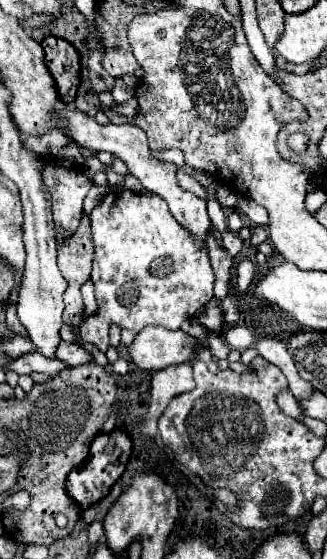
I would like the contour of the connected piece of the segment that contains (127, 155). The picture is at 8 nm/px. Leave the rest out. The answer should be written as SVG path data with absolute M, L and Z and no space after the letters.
M63 110L61 112L67 120L69 126L65 128L67 136L71 136L81 148L91 148L91 150L105 150L117 158L121 158L129 172L139 178L139 182L143 184L143 188L147 188L151 194L159 194L167 204L171 214L175 216L175 220L179 224L183 224L183 228L187 228L187 232L191 232L195 246L199 250L207 250L207 238L211 234L211 220L207 216L207 204L205 200L197 198L193 192L183 190L175 178L177 174L177 166L173 162L165 162L153 156L147 136L141 128L133 126L133 124L109 124L109 126L99 126L93 118L89 118L87 114L79 112L79 110Z

